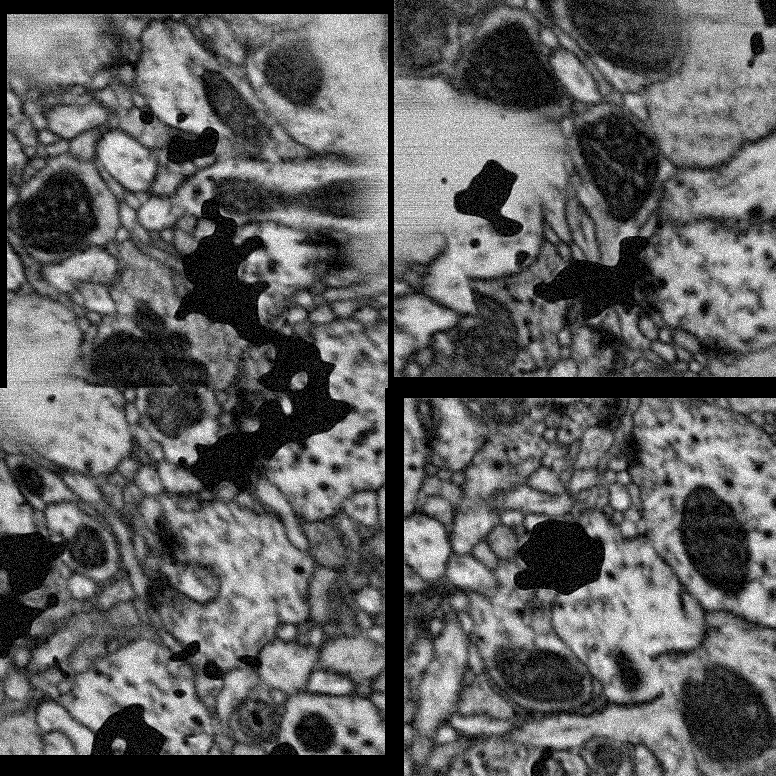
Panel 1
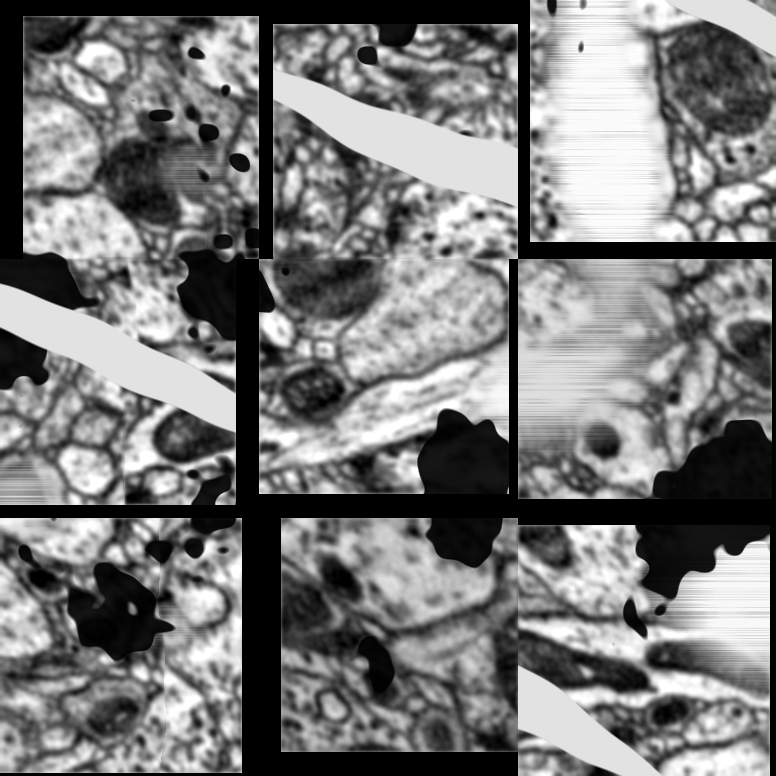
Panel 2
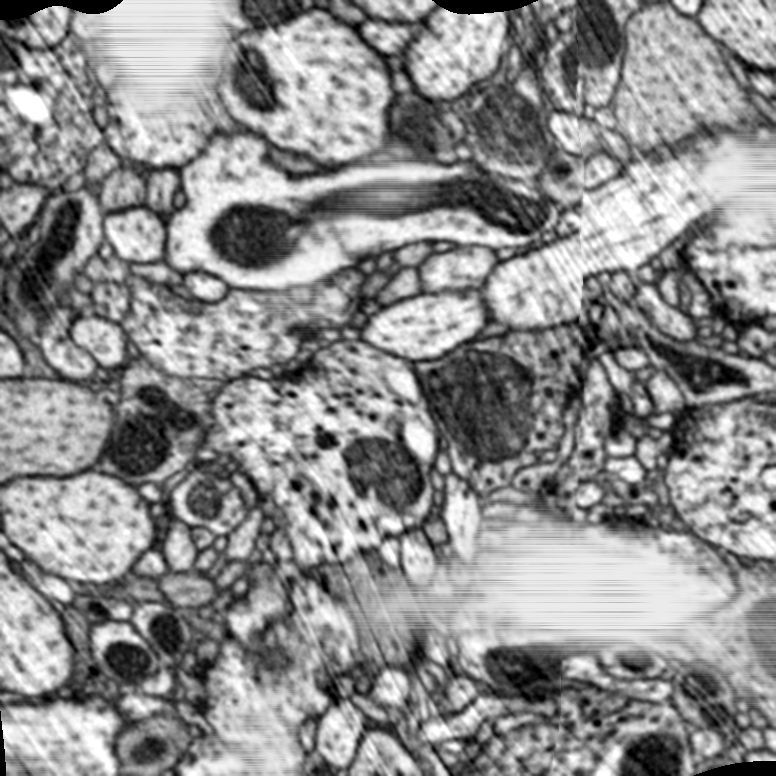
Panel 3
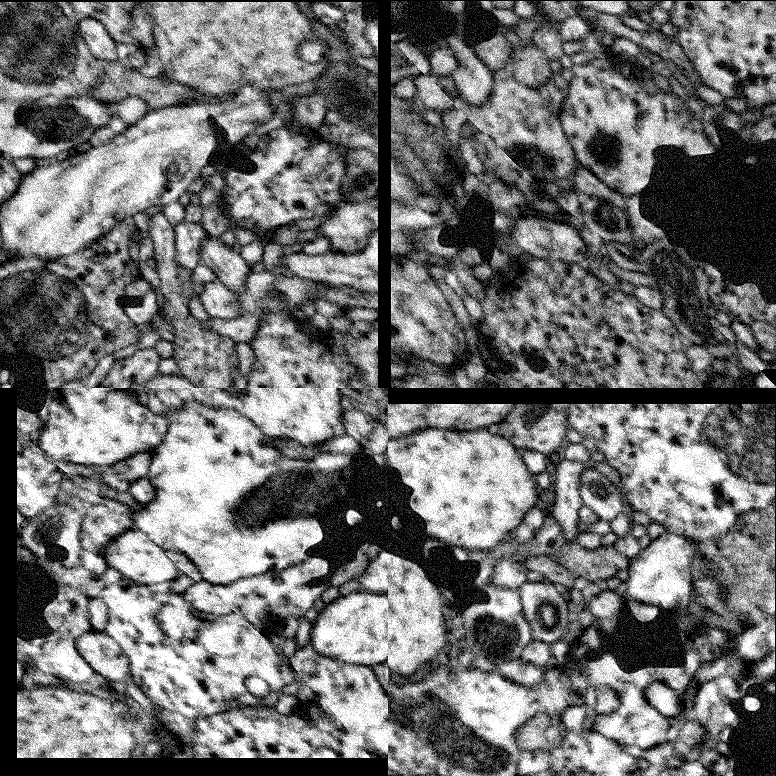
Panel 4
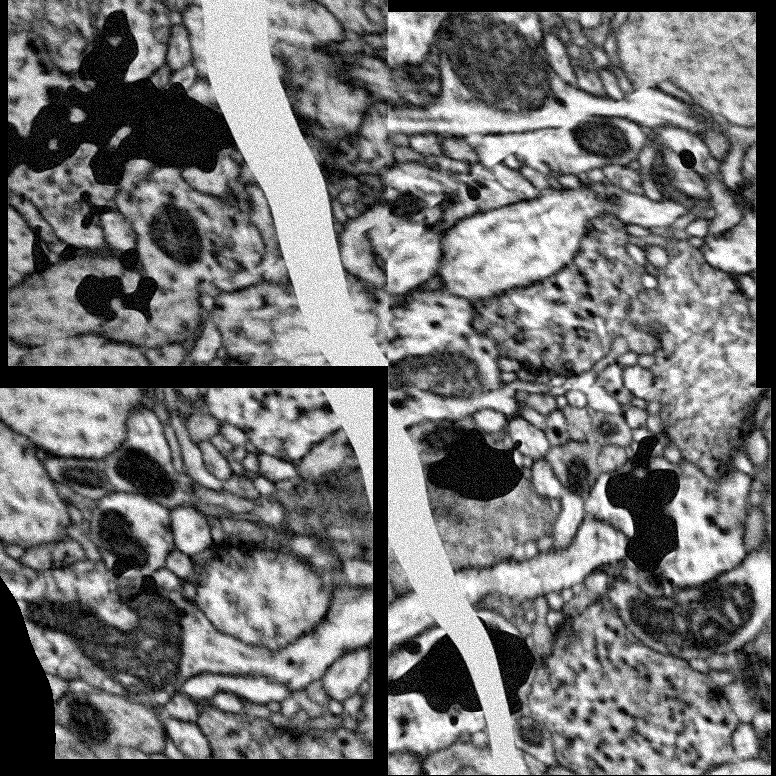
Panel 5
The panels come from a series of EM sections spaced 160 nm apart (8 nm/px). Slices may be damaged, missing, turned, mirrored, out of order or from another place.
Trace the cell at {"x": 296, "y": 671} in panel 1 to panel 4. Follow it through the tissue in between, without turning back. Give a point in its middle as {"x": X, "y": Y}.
{"x": 718, "y": 703}

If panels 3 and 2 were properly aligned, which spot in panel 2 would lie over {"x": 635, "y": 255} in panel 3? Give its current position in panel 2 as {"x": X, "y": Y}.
{"x": 319, "y": 469}

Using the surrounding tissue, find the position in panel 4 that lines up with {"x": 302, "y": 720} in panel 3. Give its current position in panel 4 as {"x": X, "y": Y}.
{"x": 682, "y": 678}

